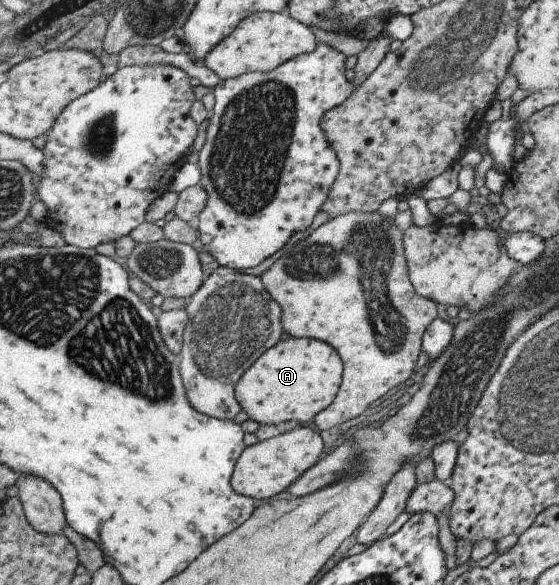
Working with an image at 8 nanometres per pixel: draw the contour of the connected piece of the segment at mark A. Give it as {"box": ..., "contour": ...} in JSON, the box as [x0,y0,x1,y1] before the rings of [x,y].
{"box":[237,336,345,424],"contour":[[[286,336],[242,377],[237,399],[249,418],[262,424],[306,423],[334,404],[340,392],[345,363],[328,342]]]}

